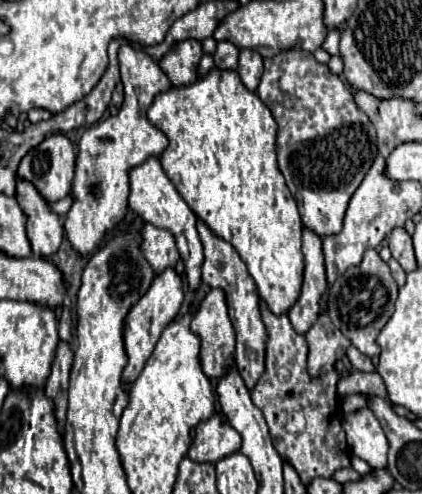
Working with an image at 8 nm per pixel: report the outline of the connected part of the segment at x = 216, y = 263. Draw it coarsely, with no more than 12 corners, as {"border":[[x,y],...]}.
{"border":[[197,219],[203,281],[225,289],[235,365],[253,389],[267,333],[257,287],[231,243]]}

